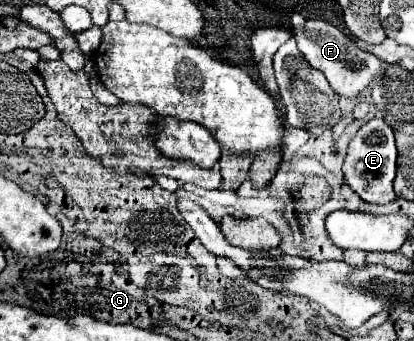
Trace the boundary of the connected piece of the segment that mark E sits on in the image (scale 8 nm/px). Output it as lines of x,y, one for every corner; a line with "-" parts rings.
371,118
365,122
357,134
349,142
349,150
343,164
343,174
349,184
349,188
359,194
369,204
387,204
397,198
393,190
393,178
395,178
395,138
391,126
383,118

